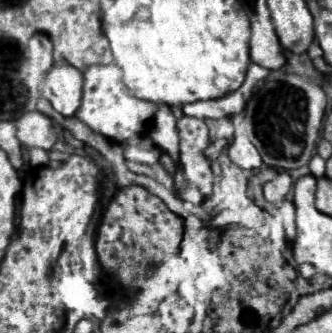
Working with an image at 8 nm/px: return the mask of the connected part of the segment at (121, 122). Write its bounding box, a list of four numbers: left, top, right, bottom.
[77,64,157,142]

